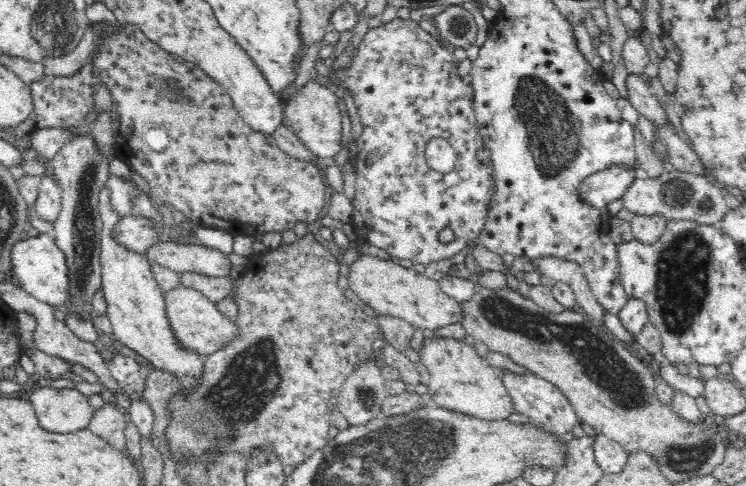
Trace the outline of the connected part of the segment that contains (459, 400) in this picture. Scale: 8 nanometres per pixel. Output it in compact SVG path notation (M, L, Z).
M426 338L422 343L419 361L428 369L429 393L436 407L453 410L469 417L490 422L508 420L516 411L514 401L512 401L512 397L508 394L501 375L496 372L496 369L492 368L486 358L481 358L472 346L465 344L462 340Z

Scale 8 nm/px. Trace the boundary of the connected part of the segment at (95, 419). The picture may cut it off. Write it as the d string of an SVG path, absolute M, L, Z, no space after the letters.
M106 403L94 411L91 421L87 426L96 436L109 442L117 450L125 452L125 422L127 413L115 403Z

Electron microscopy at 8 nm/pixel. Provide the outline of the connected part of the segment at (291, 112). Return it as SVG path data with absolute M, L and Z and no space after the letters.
M308 80L293 97L284 100L283 120L298 138L318 158L330 158L340 152L342 145L342 112L338 106L338 97L333 88Z

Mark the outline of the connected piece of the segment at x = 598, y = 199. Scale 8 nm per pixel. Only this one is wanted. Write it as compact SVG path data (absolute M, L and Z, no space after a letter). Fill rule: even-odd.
M615 164L591 174L580 184L580 197L594 209L609 208L612 202L620 201L632 182L643 174L637 167L636 164Z

